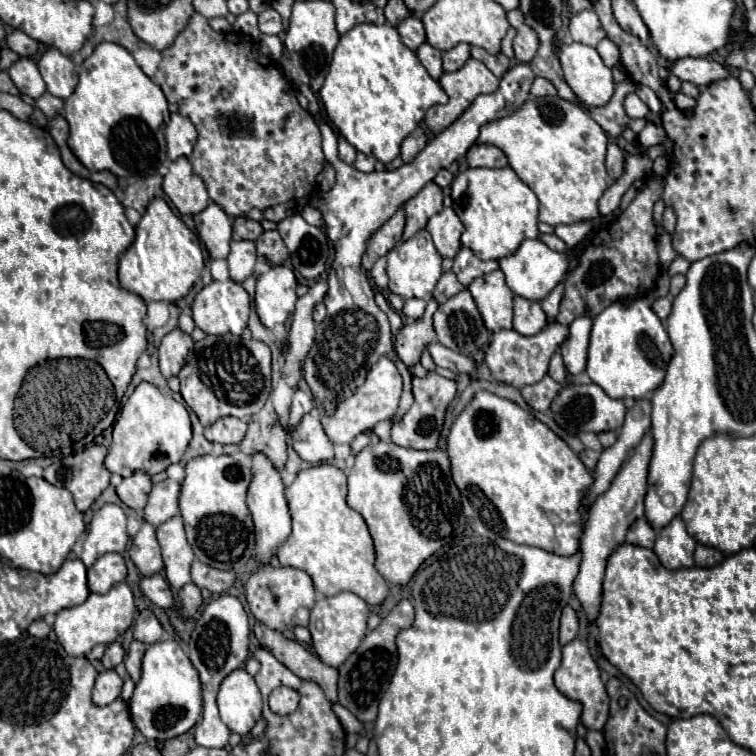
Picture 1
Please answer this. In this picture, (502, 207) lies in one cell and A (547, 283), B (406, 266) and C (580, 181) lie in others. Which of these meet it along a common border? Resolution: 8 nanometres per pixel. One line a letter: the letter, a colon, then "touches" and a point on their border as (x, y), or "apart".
A: touches (517, 246)
B: apart
C: touches (529, 187)

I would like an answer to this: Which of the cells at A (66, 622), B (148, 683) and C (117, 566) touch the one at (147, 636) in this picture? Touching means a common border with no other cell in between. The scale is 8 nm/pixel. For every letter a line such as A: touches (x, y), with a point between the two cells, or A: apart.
A: touches (134, 617)
B: touches (156, 641)
C: apart

